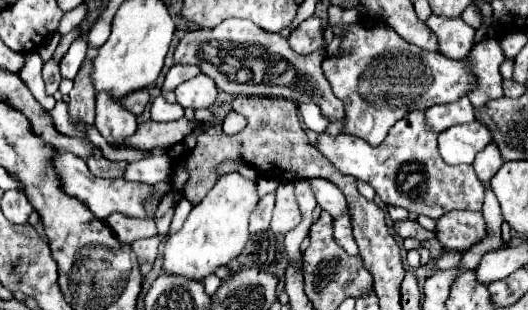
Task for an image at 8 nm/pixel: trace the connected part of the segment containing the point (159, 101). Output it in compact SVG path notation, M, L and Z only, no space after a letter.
M157 96L151 102L151 120L155 122L171 122L183 116L183 108L179 104L169 104L163 96Z

